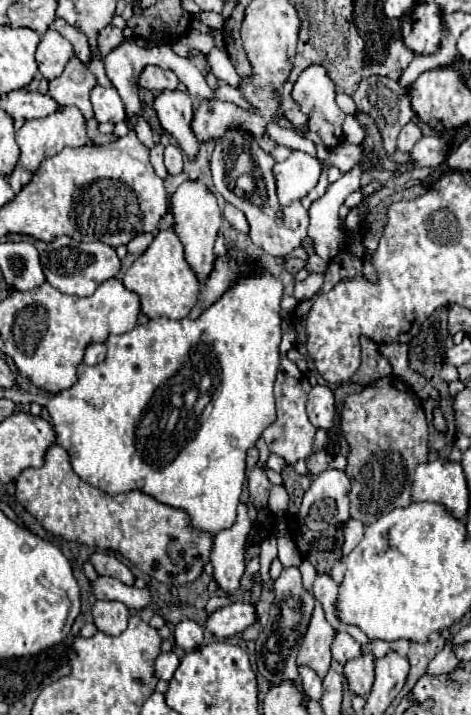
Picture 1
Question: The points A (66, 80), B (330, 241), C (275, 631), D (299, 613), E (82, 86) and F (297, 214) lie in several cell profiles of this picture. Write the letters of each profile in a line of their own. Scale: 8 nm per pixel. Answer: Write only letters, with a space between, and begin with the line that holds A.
A E
B
C D
F

